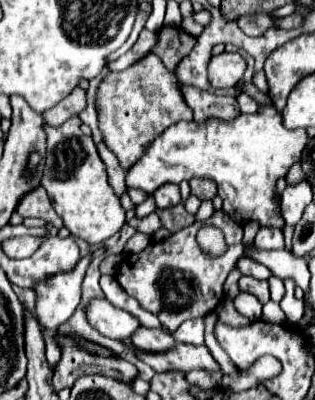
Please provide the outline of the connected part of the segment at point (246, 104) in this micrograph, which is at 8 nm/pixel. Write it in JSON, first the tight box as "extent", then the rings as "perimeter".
{"extent":[236,93,259,114],"perimeter":[[[245,93],[240,94],[236,100],[241,113],[252,114],[259,109],[259,105],[256,104],[256,101]]]}

